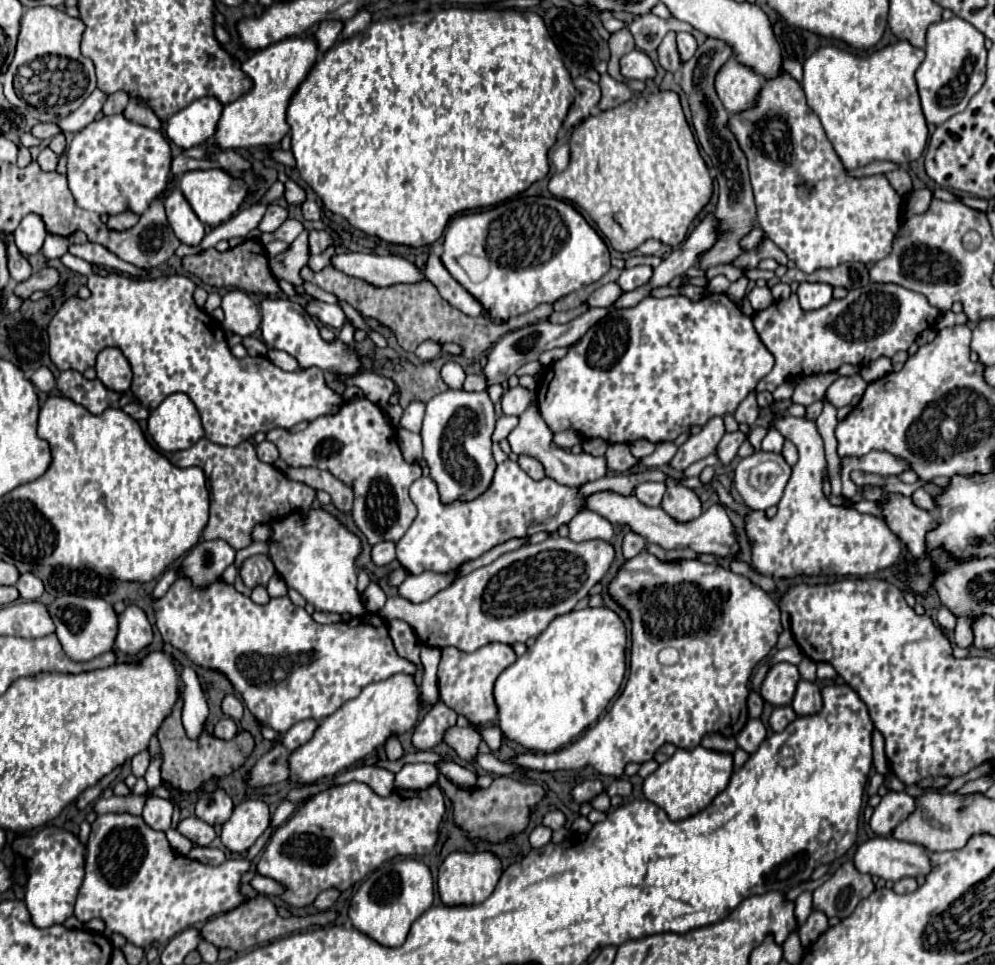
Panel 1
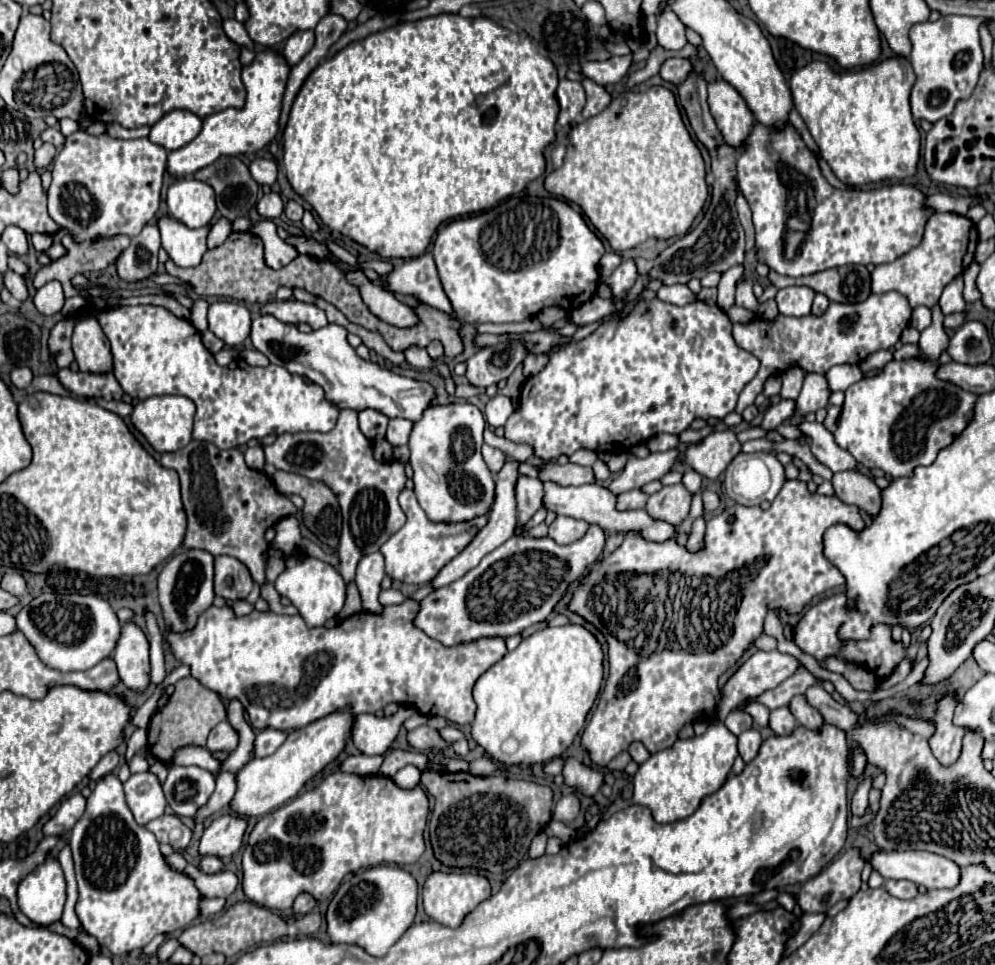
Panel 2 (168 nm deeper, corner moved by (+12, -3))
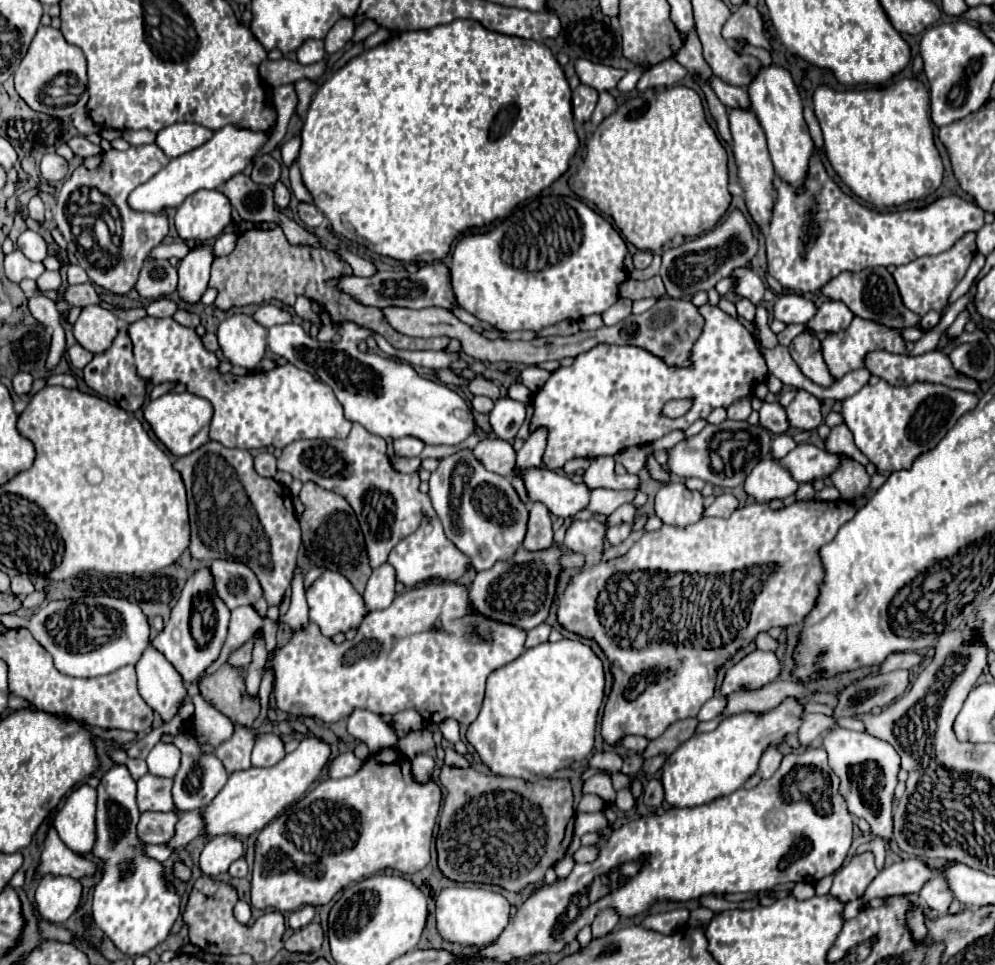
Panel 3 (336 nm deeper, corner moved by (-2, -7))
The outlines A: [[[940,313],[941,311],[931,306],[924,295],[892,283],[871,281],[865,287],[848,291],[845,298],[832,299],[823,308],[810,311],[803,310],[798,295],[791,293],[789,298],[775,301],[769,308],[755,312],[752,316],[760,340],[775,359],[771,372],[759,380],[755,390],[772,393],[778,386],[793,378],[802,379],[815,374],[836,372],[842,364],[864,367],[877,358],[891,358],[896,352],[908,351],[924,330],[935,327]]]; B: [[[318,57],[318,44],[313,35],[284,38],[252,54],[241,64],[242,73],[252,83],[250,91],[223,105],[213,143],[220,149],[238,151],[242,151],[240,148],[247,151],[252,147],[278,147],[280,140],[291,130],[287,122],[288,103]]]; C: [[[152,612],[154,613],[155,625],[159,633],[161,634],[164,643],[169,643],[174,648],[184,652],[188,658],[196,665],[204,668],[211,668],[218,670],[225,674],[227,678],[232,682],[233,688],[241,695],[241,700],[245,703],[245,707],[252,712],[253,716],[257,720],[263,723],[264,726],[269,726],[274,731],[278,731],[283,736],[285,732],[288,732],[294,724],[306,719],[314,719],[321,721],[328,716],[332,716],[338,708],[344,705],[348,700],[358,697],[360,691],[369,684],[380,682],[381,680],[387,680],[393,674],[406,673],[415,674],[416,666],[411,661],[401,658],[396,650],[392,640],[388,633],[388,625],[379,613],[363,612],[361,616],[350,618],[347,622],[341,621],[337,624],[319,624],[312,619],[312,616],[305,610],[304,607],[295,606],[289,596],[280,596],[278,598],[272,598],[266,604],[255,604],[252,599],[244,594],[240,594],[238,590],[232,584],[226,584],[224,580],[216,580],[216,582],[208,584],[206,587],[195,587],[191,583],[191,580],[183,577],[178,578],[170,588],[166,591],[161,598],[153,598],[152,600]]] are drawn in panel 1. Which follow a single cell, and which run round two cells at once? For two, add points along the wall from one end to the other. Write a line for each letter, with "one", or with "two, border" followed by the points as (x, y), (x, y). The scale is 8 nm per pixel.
A: one
B: one
C: one

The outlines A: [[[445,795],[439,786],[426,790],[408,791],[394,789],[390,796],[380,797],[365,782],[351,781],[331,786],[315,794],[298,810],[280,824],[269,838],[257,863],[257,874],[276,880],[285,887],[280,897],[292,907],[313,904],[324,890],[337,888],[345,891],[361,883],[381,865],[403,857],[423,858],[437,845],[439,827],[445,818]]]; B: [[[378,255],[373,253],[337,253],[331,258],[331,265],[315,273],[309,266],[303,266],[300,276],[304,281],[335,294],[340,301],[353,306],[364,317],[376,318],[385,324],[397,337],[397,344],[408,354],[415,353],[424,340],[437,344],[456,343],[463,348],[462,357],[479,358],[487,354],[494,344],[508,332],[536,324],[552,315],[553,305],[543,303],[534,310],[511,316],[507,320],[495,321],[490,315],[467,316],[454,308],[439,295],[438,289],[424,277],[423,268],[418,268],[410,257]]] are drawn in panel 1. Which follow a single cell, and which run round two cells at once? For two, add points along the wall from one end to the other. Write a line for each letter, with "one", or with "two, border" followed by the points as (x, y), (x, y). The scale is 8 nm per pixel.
A: one
B: two, border (331, 265), (348, 275), (359, 277), (381, 287), (398, 283), (415, 283), (425, 279)

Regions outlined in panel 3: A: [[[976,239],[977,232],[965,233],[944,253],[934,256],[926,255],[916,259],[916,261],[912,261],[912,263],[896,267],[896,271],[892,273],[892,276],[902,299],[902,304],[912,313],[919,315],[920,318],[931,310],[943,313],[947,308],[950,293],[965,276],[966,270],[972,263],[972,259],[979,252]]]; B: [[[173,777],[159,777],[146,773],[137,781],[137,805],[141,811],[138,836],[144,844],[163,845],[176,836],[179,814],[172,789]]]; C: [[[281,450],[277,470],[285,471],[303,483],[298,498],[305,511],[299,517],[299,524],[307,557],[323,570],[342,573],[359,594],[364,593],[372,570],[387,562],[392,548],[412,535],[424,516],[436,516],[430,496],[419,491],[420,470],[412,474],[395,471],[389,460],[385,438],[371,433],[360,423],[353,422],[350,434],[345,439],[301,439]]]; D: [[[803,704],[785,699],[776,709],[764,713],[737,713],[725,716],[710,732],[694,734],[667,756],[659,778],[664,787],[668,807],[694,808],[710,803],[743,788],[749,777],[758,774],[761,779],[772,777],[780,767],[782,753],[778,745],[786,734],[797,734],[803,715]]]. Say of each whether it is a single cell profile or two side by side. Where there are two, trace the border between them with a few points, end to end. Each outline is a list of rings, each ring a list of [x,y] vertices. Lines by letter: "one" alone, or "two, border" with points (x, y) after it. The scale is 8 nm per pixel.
A: one
B: two, border (176, 812), (173, 810), (165, 812), (145, 810), (141, 813)
C: two, border (303, 483), (313, 481), (343, 496), (354, 512), (363, 536), (367, 561), (373, 569)
D: two, border (777, 746), (770, 744), (761, 753), (757, 764), (757, 773)

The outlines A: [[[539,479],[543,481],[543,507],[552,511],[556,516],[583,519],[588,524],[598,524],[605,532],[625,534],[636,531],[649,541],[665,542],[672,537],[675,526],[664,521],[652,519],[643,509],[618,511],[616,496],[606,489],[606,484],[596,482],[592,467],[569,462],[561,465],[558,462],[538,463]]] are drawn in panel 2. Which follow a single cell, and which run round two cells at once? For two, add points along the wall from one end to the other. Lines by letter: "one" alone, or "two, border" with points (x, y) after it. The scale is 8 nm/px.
A: two, border (543, 482), (547, 479), (563, 485), (595, 482)

